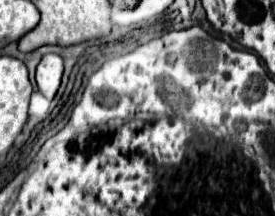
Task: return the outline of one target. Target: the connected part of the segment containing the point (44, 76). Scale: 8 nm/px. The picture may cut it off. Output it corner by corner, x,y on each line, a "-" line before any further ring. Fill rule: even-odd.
48,53
42,57
42,61
36,67
36,83
40,87
40,93
46,99
54,99
60,81
62,81
62,57
56,53

